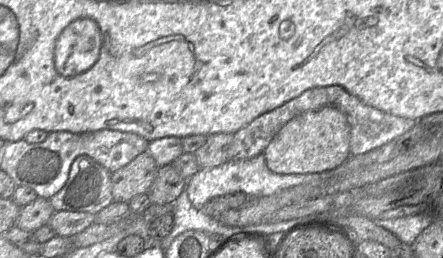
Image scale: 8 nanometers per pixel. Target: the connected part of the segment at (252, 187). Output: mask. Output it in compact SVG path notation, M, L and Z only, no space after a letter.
M260 154L251 159L226 161L214 168L200 169L187 180L186 192L197 209L203 209L204 205L213 197L225 196L235 191L242 191L251 197L262 197L275 194L281 190L301 185L304 180L316 179L318 174L278 174L272 172L266 165L265 157Z

